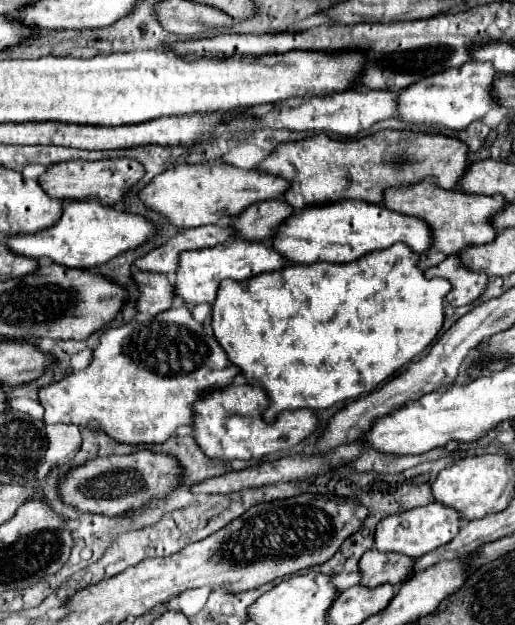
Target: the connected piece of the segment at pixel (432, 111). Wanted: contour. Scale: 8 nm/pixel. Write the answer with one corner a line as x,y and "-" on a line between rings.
470,61
458,69
448,69
436,73
434,77
424,77
422,81
410,85
410,89
404,89
398,95
398,103
400,103
398,117
410,123
444,125
454,131
466,129
472,121
482,119
490,109
498,107
498,99
494,97
496,75
498,73
492,63

